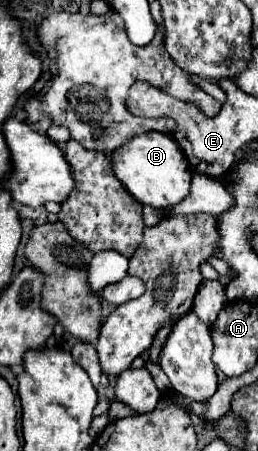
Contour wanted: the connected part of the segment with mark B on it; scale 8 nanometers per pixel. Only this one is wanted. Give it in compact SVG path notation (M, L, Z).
M151 131L145 135L137 135L125 145L117 147L111 153L111 157L117 179L143 205L151 205L155 209L167 209L169 205L181 203L191 191L191 171L185 161L185 155L175 143L175 139L165 133Z

